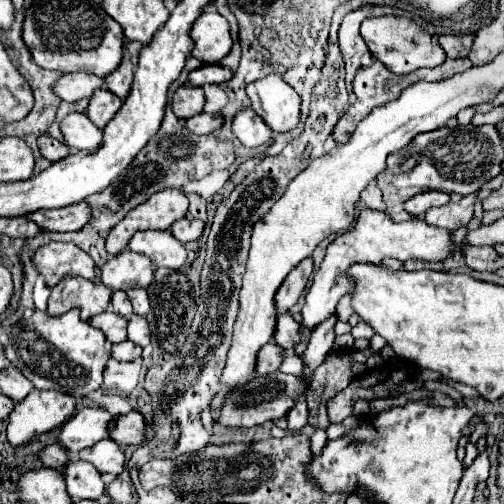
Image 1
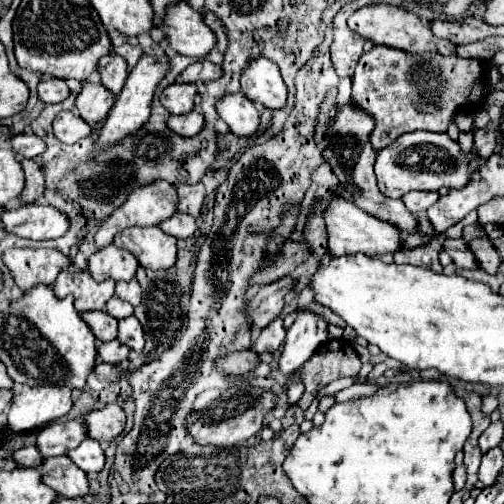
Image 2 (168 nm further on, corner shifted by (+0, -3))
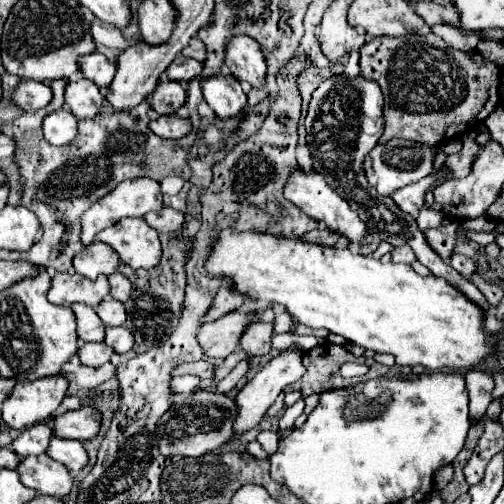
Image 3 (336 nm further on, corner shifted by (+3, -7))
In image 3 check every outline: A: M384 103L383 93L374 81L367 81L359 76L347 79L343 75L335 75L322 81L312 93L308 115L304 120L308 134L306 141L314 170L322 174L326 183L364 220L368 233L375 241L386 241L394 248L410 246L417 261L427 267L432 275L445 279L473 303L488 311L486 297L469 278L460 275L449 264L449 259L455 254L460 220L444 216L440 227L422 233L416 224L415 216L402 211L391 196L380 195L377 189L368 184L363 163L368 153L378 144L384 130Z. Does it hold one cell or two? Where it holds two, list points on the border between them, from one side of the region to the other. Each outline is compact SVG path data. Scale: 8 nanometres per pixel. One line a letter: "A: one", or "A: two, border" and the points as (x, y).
A: two, border (424, 233), (423, 235), (428, 244), (448, 262)

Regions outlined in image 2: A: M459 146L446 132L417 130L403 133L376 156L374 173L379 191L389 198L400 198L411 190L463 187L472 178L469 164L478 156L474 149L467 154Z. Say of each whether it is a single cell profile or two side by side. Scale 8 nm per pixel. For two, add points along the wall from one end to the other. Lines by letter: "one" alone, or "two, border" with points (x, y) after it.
A: one

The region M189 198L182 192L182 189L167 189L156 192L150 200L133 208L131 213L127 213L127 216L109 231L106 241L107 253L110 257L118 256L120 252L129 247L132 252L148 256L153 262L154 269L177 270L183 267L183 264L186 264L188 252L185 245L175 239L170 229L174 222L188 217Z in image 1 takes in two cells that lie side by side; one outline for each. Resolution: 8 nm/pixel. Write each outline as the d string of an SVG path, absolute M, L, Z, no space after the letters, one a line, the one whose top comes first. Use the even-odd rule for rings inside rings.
M182 189L156 192L150 200L133 208L131 213L109 231L106 249L110 257L118 256L138 231L170 230L174 222L188 217L188 199Z
M170 230L138 231L128 247L132 252L148 256L154 269L177 270L186 264L188 252L181 241L176 240Z

